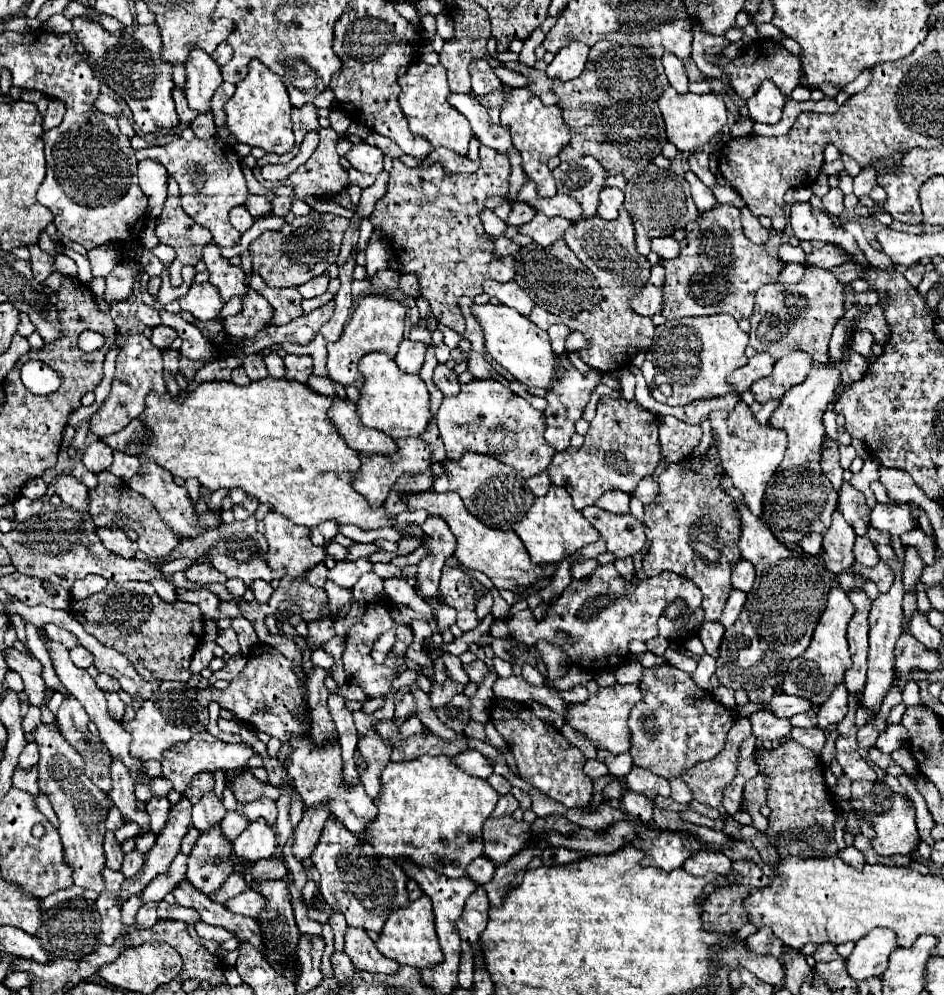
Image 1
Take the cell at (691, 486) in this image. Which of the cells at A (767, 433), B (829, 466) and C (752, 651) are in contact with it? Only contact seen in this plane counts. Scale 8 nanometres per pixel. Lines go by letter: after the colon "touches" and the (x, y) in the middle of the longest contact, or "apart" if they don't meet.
A: touches (718, 455)
B: apart
C: touches (735, 512)

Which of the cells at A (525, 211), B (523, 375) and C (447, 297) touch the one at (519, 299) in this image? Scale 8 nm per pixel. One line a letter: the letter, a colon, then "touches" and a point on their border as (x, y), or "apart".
A: apart
B: touches (513, 308)
C: touches (493, 279)

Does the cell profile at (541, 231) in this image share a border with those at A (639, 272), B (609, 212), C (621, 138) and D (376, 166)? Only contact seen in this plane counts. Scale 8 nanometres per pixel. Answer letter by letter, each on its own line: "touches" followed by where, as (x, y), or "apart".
A: touches (567, 229)
B: apart
C: apart
D: apart

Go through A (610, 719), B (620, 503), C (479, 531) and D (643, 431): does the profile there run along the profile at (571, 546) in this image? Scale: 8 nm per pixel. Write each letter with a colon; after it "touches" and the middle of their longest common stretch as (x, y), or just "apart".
A: apart
B: apart
C: touches (528, 552)
D: touches (568, 495)

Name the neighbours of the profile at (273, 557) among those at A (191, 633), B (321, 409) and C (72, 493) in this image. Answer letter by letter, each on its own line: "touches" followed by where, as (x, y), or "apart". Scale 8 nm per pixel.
A: apart
B: touches (289, 519)
C: apart

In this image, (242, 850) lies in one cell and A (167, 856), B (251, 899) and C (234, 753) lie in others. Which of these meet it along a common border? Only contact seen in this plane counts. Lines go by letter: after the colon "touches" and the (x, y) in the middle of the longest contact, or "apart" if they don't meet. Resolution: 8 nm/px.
A: apart
B: apart
C: apart

